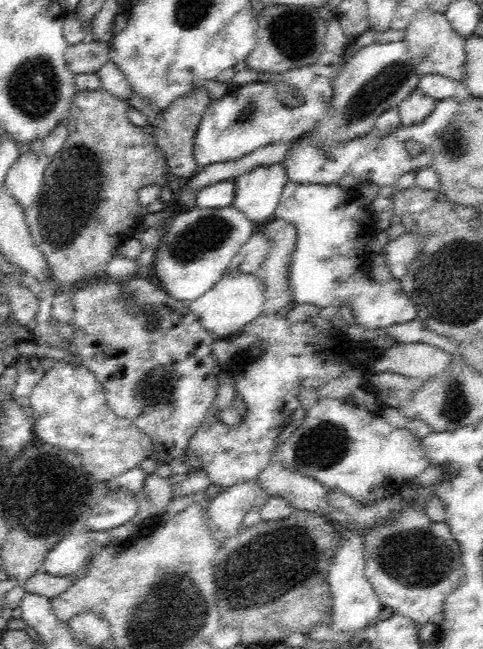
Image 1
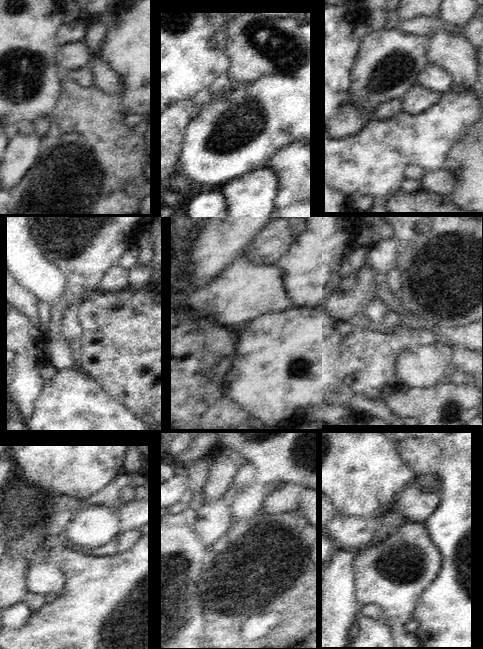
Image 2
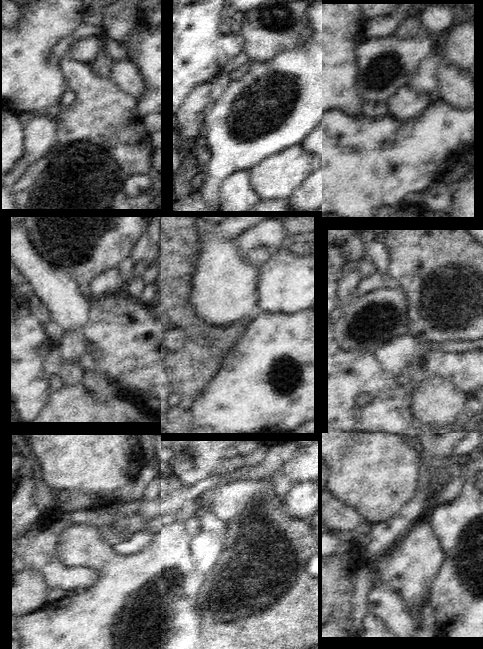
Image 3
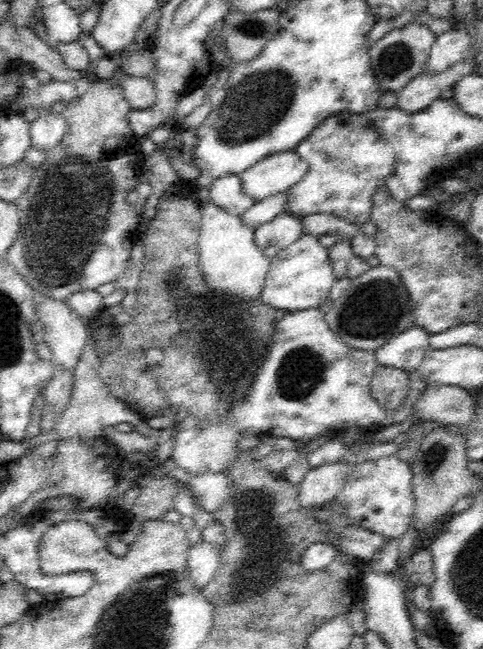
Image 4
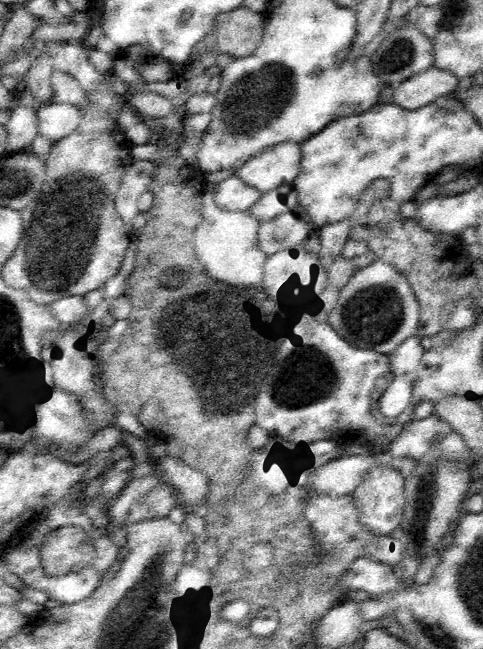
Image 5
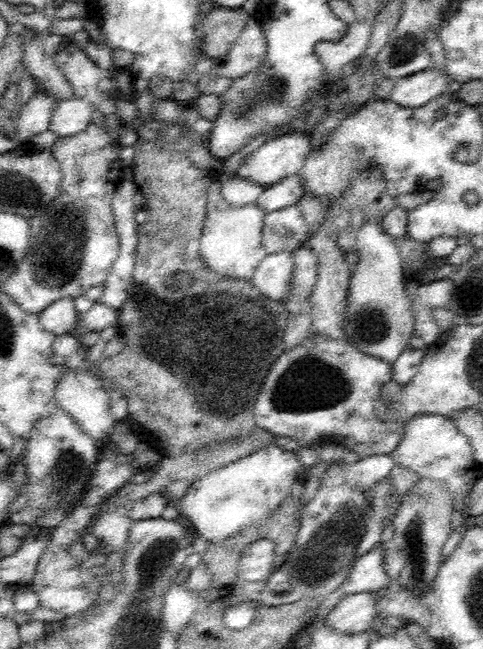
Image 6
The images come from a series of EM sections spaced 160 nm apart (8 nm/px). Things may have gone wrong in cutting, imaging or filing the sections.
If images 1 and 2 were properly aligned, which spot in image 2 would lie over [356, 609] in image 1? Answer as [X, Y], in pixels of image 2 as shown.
[344, 606]

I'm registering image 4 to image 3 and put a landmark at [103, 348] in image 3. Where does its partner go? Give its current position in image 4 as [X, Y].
[92, 359]

